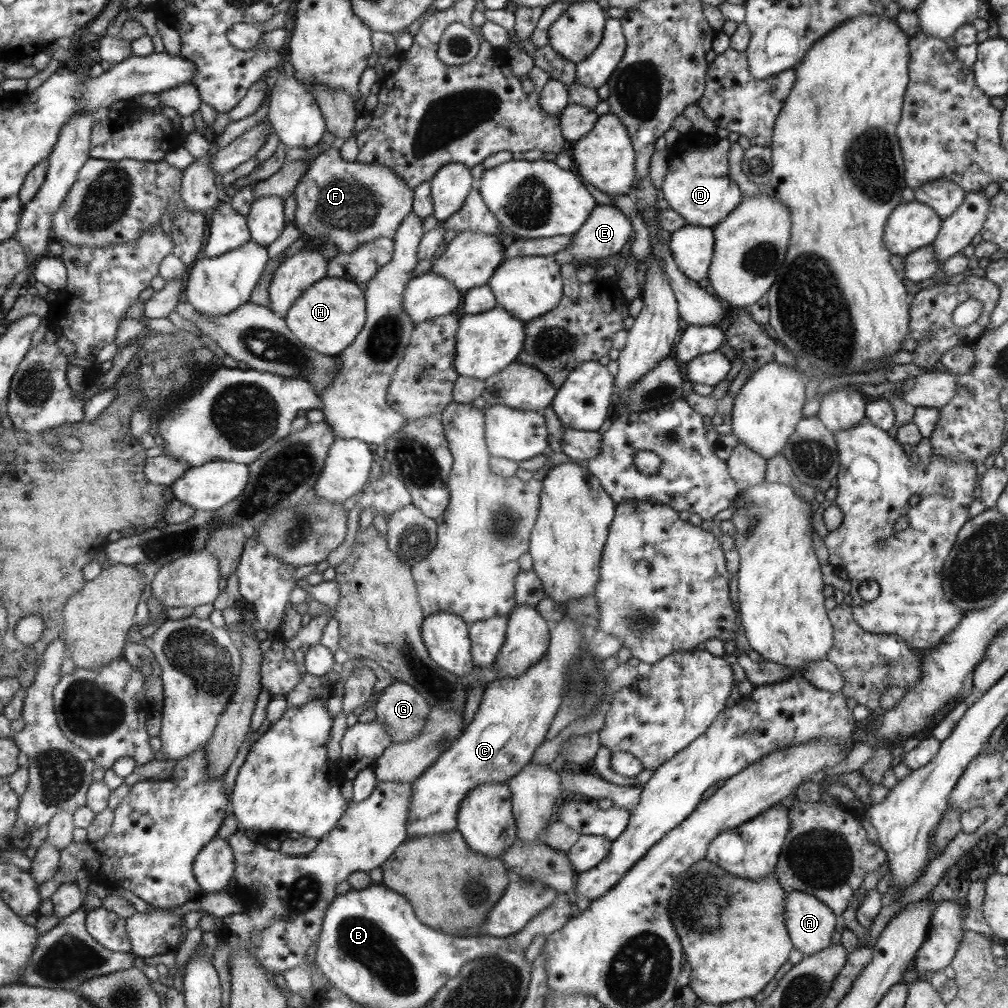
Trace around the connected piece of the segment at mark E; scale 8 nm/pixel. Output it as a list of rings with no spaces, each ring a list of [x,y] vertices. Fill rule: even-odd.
[[[598,205],[595,210],[591,212],[591,216],[583,224],[582,228],[575,235],[573,235],[572,242],[562,250],[559,250],[553,255],[553,258],[559,261],[559,264],[588,264],[590,260],[598,260],[597,265],[600,264],[600,258],[614,259],[614,254],[622,250],[622,246],[628,242],[632,232],[632,224],[630,220],[620,214],[618,210],[614,210],[612,205]]]

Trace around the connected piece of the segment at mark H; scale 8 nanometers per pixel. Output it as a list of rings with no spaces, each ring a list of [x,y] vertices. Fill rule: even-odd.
[[[326,276],[296,299],[285,319],[288,328],[308,349],[334,357],[350,347],[366,326],[366,293],[360,290],[355,281]]]

